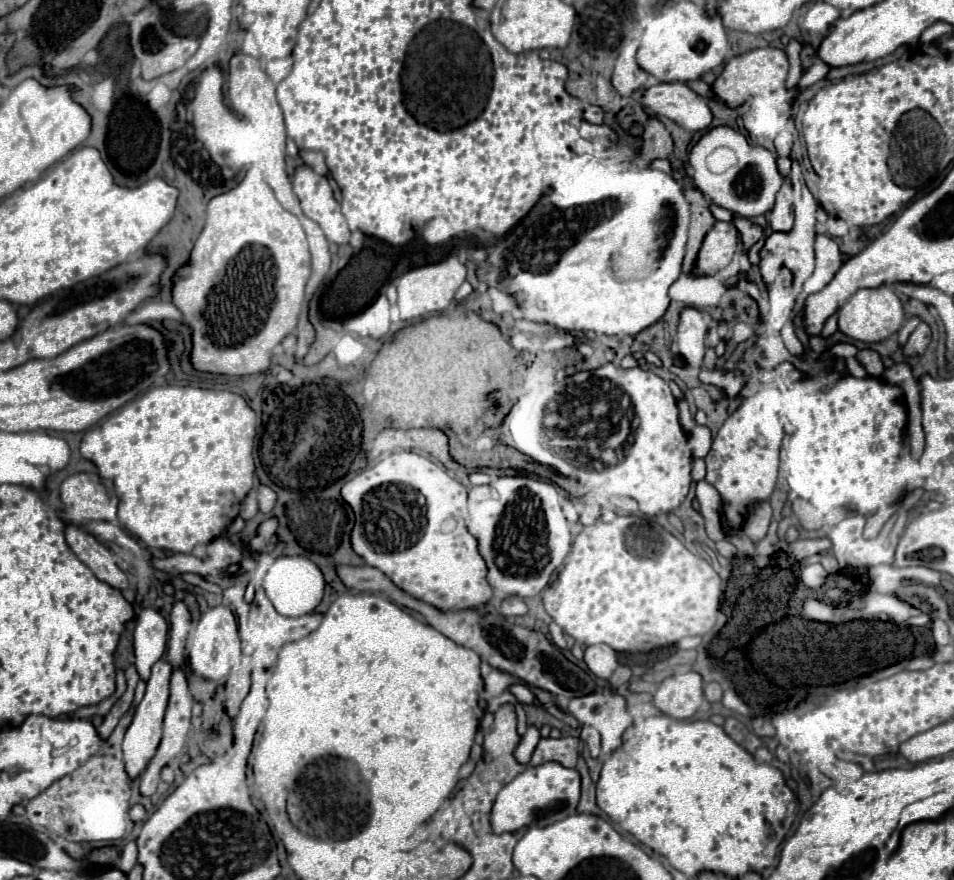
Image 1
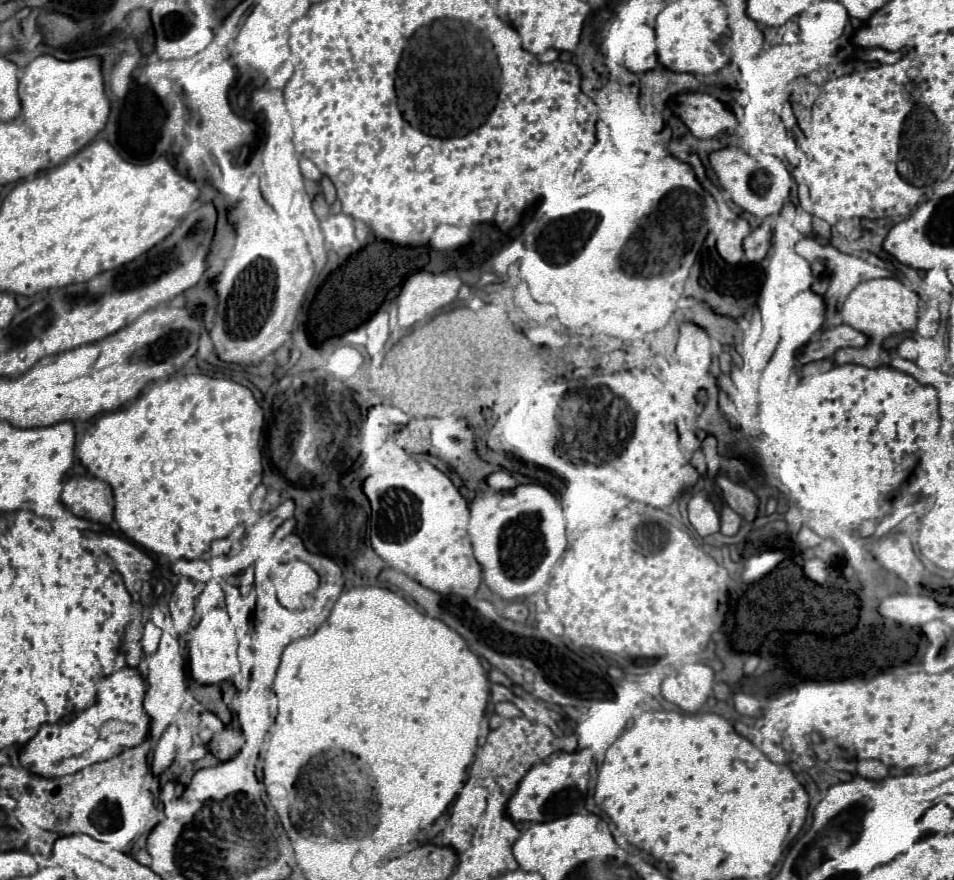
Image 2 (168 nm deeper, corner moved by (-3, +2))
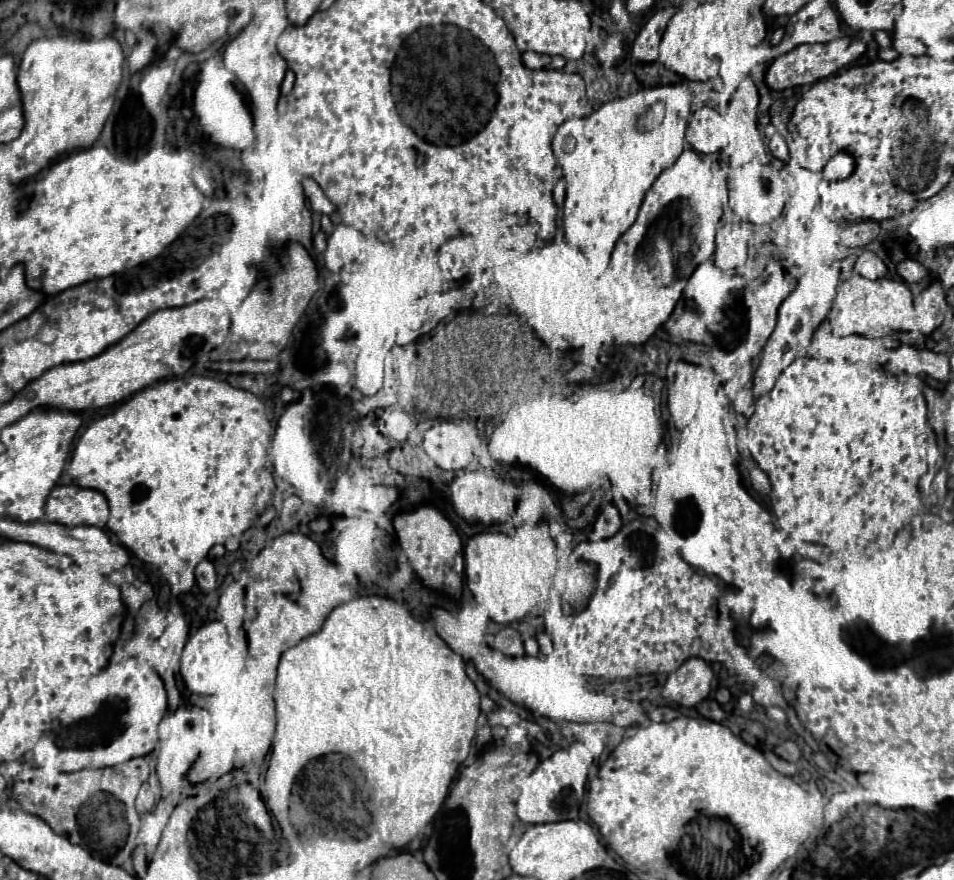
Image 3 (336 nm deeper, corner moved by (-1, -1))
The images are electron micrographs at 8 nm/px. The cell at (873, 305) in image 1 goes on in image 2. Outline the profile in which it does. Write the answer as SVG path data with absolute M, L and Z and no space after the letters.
M871 279L871 281L859 283L851 291L851 295L847 297L847 301L841 309L843 323L861 331L863 335L867 335L867 339L879 341L879 343L883 343L891 335L913 331L917 325L917 315L919 315L917 293L909 291L897 279Z

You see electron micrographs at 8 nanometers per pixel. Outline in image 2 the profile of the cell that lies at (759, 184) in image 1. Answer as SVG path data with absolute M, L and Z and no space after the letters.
M723 147L713 153L709 153L711 169L717 175L717 181L723 191L731 195L731 201L741 207L743 211L757 215L757 217L769 217L779 213L783 201L789 197L791 189L791 175L785 169L783 161L773 155L757 155L751 157L739 147Z

